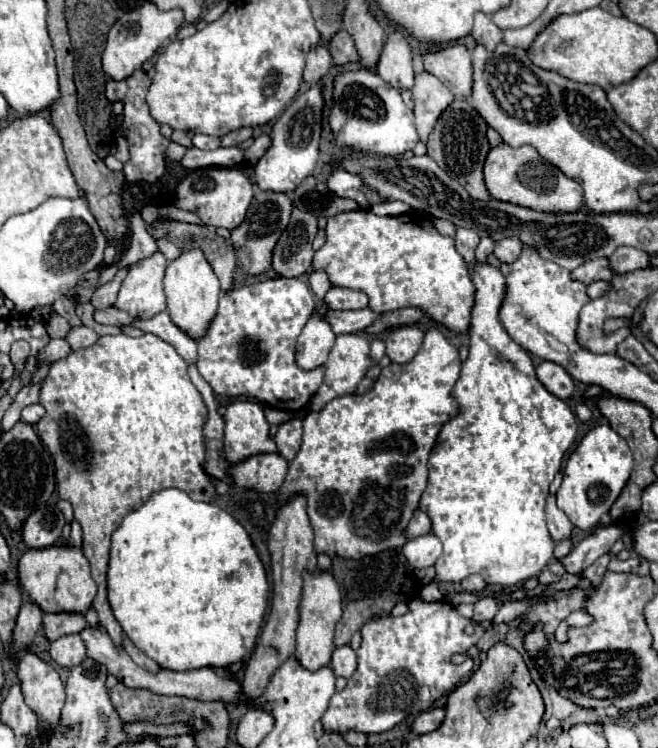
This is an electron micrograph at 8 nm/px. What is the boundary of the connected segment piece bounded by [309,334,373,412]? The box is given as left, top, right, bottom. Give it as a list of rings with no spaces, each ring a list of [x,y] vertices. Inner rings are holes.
[[[339,334],[325,362],[323,386],[311,398],[309,410],[319,412],[335,396],[351,394],[371,364],[369,338],[365,334]]]

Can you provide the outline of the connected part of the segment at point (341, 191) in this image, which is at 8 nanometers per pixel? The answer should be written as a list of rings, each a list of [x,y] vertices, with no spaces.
[[[333,170],[331,174],[329,174],[329,190],[331,192],[335,192],[337,196],[341,196],[341,198],[351,198],[351,200],[355,200],[361,208],[365,208],[365,198],[361,196],[361,186],[363,186],[363,182],[361,182],[361,178],[357,178],[357,176],[353,176],[353,174],[347,174],[347,172],[343,172],[343,170]]]

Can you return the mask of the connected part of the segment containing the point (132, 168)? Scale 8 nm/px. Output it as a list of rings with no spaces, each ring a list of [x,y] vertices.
[[[135,70],[129,78],[117,82],[117,80],[107,80],[107,88],[105,94],[107,98],[123,98],[125,102],[125,120],[123,120],[123,134],[129,142],[129,154],[131,158],[123,164],[123,174],[129,182],[157,182],[163,172],[165,172],[165,148],[169,144],[169,140],[159,132],[159,124],[151,118],[145,96],[147,90],[151,86],[149,76],[143,70]]]

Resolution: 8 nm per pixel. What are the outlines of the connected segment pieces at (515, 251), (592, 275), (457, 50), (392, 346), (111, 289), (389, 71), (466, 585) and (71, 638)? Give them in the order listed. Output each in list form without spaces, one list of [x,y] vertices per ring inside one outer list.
[[[505,238],[505,240],[499,240],[495,244],[493,254],[499,258],[501,264],[511,264],[521,256],[521,250],[523,250],[523,246],[521,246],[521,242],[517,238]]]
[[[597,258],[595,262],[587,262],[571,272],[571,278],[577,282],[583,282],[583,284],[591,284],[597,280],[609,280],[611,276],[613,276],[613,272],[607,266],[607,258]]]
[[[449,44],[435,52],[425,52],[425,70],[437,76],[455,98],[469,98],[471,94],[471,56],[463,44]]]
[[[399,326],[385,332],[383,342],[385,342],[385,354],[389,356],[389,360],[403,364],[417,354],[423,342],[423,332],[415,326]]]
[[[127,266],[119,268],[117,274],[115,274],[115,278],[113,278],[111,282],[107,282],[107,284],[103,284],[99,290],[95,290],[95,294],[93,294],[93,298],[91,298],[91,304],[93,304],[97,310],[99,310],[99,308],[109,308],[109,306],[115,304],[119,286],[121,286],[121,282],[125,280],[127,272],[129,272]]]
[[[395,30],[387,36],[383,52],[377,62],[377,74],[395,88],[413,86],[413,66],[411,66],[411,46],[401,30]]]
[[[467,576],[463,582],[461,582],[461,588],[467,590],[467,592],[483,592],[487,588],[487,582],[481,578],[481,576]]]
[[[69,634],[51,642],[49,654],[59,666],[73,668],[73,666],[79,666],[87,658],[87,646],[79,634]]]

